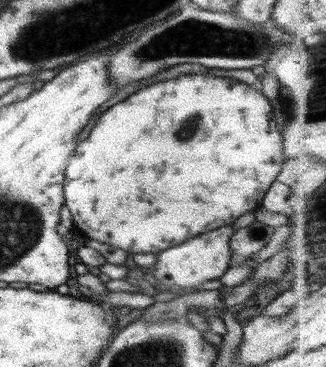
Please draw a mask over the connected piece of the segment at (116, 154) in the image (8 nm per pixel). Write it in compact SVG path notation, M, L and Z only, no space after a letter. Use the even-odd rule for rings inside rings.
M180 75L177 78L167 79L149 85L133 95L129 95L125 101L109 107L95 123L95 127L89 133L89 139L79 143L74 153L69 157L69 165L63 182L64 200L67 209L73 216L73 228L83 231L89 239L115 245L129 253L154 253L179 245L185 239L191 239L223 226L235 223L247 211L257 210L261 206L266 191L271 187L273 181L281 171L281 165L285 161L283 154L283 136L273 119L271 102L259 90L257 85L249 85L239 82L233 78L217 77L214 75Z

